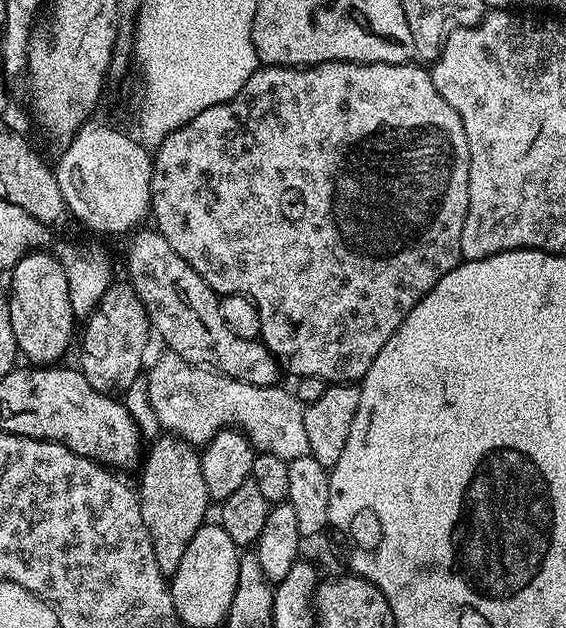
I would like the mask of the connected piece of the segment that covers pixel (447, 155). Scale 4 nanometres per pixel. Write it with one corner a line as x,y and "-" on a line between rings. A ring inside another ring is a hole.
416,61
410,63
317,63
314,67
269,67
264,65
252,74
250,81
246,81
246,85
242,85
242,89
234,98
198,113
198,117
194,117
189,123
182,125
174,133
170,133
162,140
159,147
155,148
152,160
150,212
151,218
156,218
155,230
159,231
162,237
166,237
166,241
170,241
170,249
174,249
174,253
178,253
178,257
186,260
198,273
198,277
202,277
202,281
206,281
206,285
210,285
210,289
214,289
217,295
221,297
247,295
251,299
252,304
258,309
260,339
270,349
276,362
287,374
289,371
292,375
305,375
308,379
325,379
323,382
328,385
355,384
357,381
363,380
370,365
374,365
374,357
378,357
378,353
382,353
382,345
386,345
386,341
390,341
390,337
394,337
394,333
410,313
410,309
414,309
414,305
418,305
418,301
422,297
426,297
426,293
430,293
430,289
434,289
434,285
438,285
438,281
442,281
442,277
446,277
446,273
450,273
462,262
460,254
462,225
466,221
468,212
468,174
470,173
466,129
462,129
462,117
458,117
458,113
454,113
454,109
450,109
450,105
446,105
446,97
442,97
442,93
438,93
438,89
434,89
431,70
427,66
419,67
419,65
424,66

